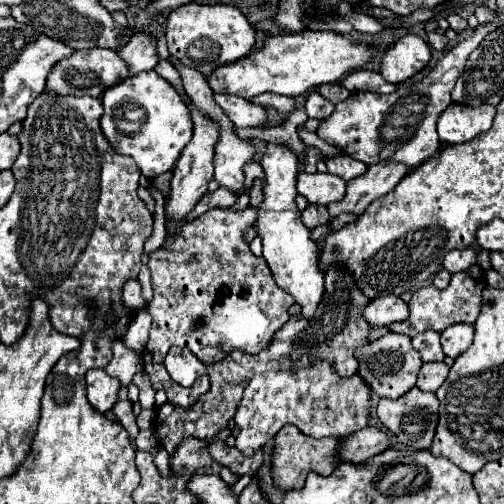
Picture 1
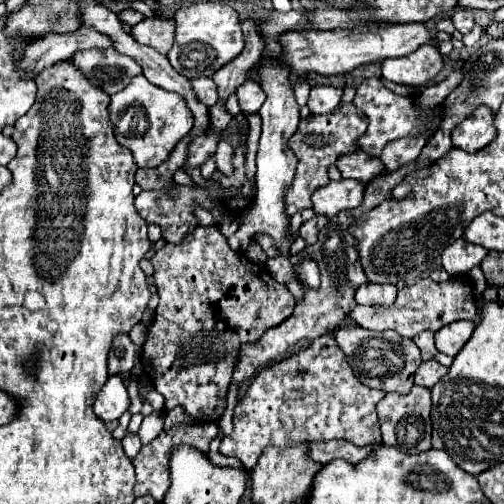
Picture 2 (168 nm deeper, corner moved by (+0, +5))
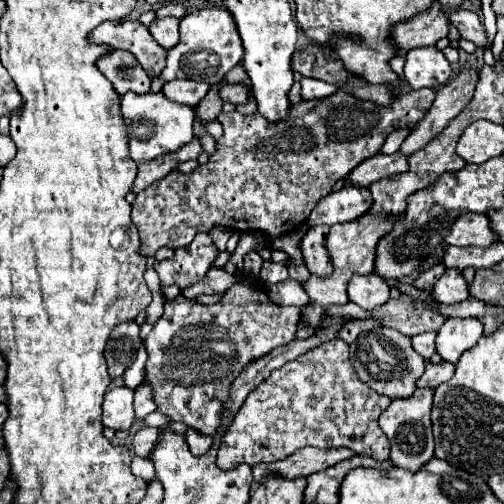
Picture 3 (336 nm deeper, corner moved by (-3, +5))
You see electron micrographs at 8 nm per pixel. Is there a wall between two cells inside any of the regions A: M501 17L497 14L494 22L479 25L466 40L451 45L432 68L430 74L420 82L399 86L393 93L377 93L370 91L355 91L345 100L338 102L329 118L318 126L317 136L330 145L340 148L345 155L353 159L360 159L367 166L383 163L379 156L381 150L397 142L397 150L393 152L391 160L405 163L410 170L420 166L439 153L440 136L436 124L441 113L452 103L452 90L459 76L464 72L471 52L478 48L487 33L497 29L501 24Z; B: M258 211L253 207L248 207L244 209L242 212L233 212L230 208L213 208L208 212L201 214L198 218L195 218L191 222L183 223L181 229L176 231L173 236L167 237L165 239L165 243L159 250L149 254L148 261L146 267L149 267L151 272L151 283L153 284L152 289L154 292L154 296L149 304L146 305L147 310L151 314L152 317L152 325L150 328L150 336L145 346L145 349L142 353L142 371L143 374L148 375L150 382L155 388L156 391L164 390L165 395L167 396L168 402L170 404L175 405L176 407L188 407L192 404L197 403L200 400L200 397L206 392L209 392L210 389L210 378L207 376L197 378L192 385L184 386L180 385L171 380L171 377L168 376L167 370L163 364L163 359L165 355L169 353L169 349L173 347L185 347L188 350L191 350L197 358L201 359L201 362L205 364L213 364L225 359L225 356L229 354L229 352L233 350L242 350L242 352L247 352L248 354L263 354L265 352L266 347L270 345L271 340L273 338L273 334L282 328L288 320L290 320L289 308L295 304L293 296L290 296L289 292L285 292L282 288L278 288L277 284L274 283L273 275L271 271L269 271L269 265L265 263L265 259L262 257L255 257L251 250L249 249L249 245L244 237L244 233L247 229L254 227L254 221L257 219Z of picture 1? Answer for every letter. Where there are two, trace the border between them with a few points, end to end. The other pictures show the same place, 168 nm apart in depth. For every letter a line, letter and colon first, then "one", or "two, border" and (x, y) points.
A: one
B: one

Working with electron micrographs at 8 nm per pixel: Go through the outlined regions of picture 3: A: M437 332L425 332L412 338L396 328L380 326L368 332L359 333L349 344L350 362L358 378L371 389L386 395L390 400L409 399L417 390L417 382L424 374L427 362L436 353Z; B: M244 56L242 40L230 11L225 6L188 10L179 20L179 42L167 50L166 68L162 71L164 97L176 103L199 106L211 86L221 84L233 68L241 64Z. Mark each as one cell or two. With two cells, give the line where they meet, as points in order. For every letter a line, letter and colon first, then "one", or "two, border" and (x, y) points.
A: two, border (411, 338), (411, 347), (426, 362)
B: two, border (168, 81), (174, 78), (189, 78), (206, 82), (210, 86)

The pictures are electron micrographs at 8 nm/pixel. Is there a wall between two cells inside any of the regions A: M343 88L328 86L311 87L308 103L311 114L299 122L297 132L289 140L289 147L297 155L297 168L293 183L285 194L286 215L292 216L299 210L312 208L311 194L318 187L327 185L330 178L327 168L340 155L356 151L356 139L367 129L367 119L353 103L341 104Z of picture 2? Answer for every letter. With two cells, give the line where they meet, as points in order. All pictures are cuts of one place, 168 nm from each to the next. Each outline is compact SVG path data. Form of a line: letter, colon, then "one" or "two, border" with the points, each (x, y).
A: two, border (340, 103), (327, 112), (311, 114)

